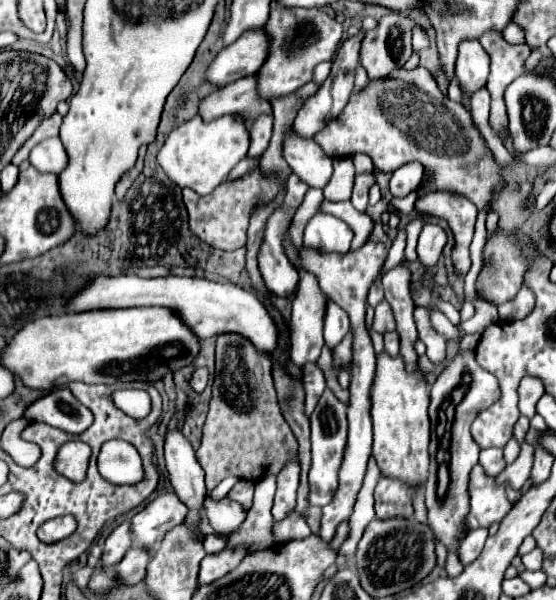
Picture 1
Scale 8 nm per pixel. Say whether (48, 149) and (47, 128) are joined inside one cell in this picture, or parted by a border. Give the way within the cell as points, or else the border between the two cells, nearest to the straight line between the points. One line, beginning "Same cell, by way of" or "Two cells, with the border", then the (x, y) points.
Two cells, with the border (28, 161), (30, 153), (37, 144), (40, 144), (43, 140), (60, 135)

